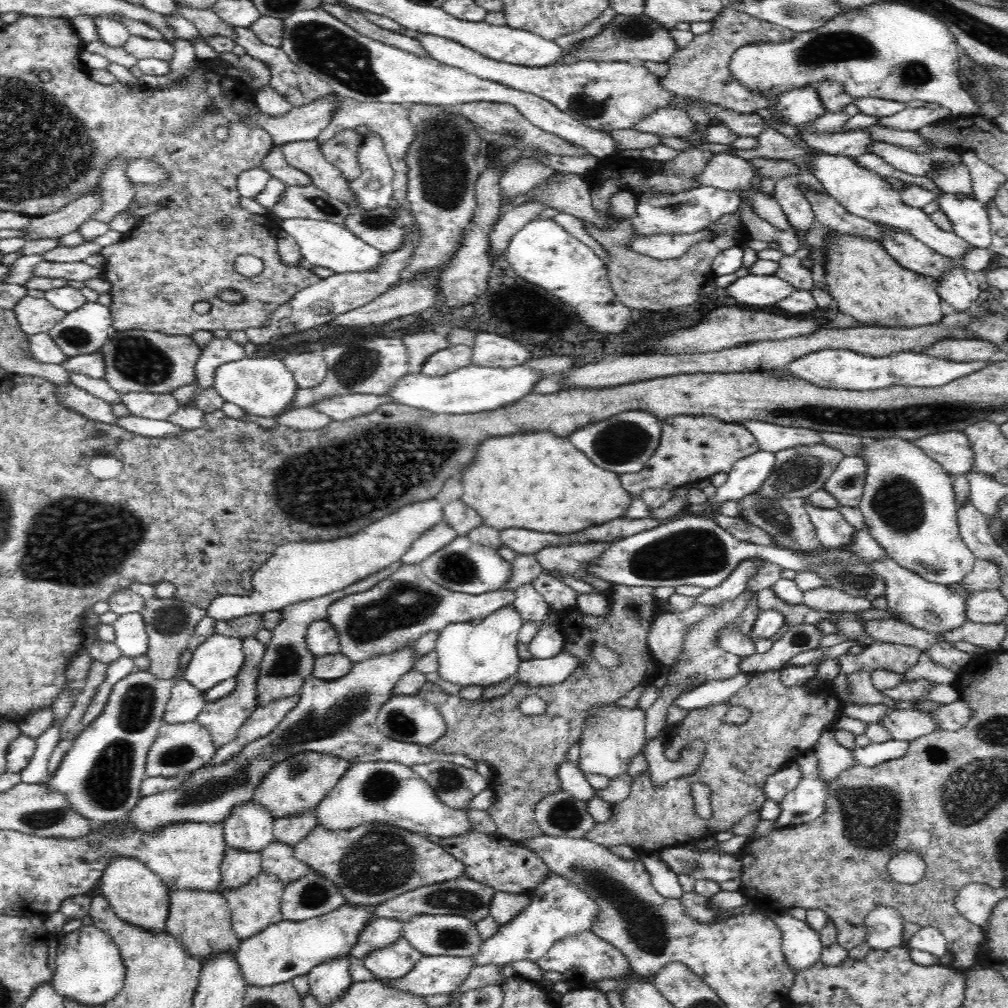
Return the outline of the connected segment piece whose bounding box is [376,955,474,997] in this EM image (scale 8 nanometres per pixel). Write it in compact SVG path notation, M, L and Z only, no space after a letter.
M423 955L404 978L377 978L378 981L416 995L432 996L451 994L474 968L474 959L469 956Z

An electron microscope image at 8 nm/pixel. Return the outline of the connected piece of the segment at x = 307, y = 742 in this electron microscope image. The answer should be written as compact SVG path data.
M410 644L399 651L353 664L346 676L336 680L322 680L312 676L303 684L298 704L269 736L254 740L240 754L220 766L200 767L184 784L171 791L144 796L124 818L125 822L129 822L127 826L139 832L156 832L162 826L178 822L224 822L237 805L254 799L255 788L278 764L301 753L338 756L351 763L396 762L408 767L433 761L447 761L476 770L475 762L467 756L438 754L428 745L399 744L378 729L376 716L380 708L388 702L393 695L395 684L412 670L415 662L416 653Z

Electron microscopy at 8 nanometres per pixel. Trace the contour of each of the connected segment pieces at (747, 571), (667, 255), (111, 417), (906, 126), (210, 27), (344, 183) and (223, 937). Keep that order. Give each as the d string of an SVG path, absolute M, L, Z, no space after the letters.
M752 556L742 560L732 574L718 584L716 588L705 589L705 591L696 597L696 602L702 606L719 606L723 602L730 602L734 600L747 590L747 580L757 573L757 564L759 563L759 556Z
M702 229L692 234L681 235L652 235L649 237L637 236L630 242L630 247L639 254L650 256L658 260L668 260L680 258L682 254L686 254L686 250L702 239L713 239L715 232L713 230Z
M69 385L56 386L56 395L58 401L64 407L82 414L90 420L96 420L101 423L117 425L117 416L112 413L112 408L109 403L104 400L74 386Z
M921 104L906 105L900 112L889 117L880 117L876 125L886 126L900 131L917 131L926 125L938 123L951 117L946 107L930 109Z
M177 5L177 14L194 23L202 37L222 35L235 41L234 26L224 22L212 9Z
M316 139L286 142L281 149L288 164L308 175L314 186L355 209L356 199L350 181L325 159Z
M180 888L180 890L170 890L169 897L170 914L166 920L167 931L179 940L190 956L198 956L202 960L208 956L214 956L214 954L222 954L222 952L238 952L240 939L231 927L231 908L222 891L217 889L206 892L198 888Z

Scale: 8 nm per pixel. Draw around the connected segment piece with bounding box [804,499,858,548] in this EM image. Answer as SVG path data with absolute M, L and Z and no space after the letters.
M805 499L804 508L816 529L817 538L825 548L848 547L856 537L857 528L843 517L838 508L818 508Z

